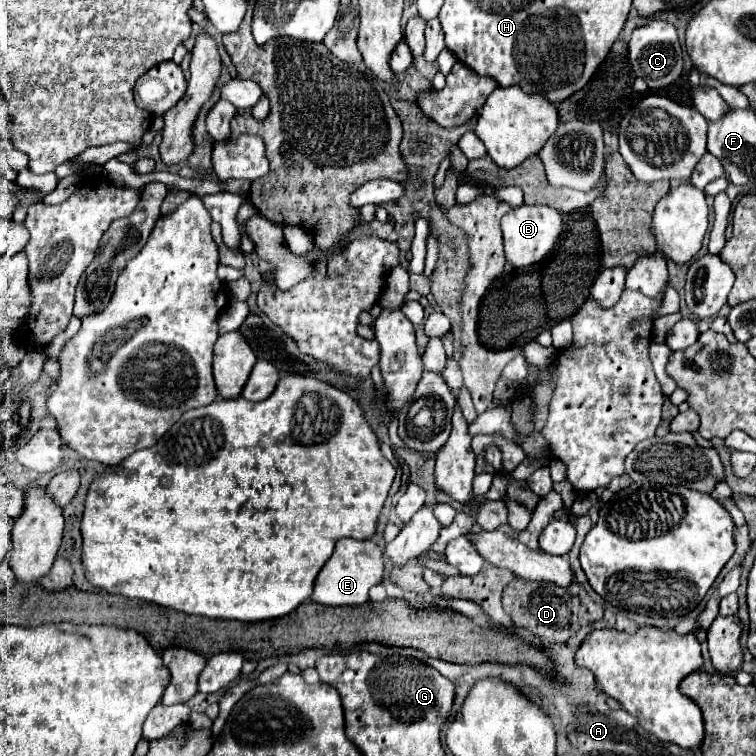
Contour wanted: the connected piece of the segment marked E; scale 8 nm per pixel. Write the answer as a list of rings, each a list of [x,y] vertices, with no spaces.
[[[338,540],[334,554],[324,564],[316,578],[312,600],[326,606],[360,606],[368,602],[368,592],[372,586],[384,580],[384,560],[382,550],[372,540]]]

